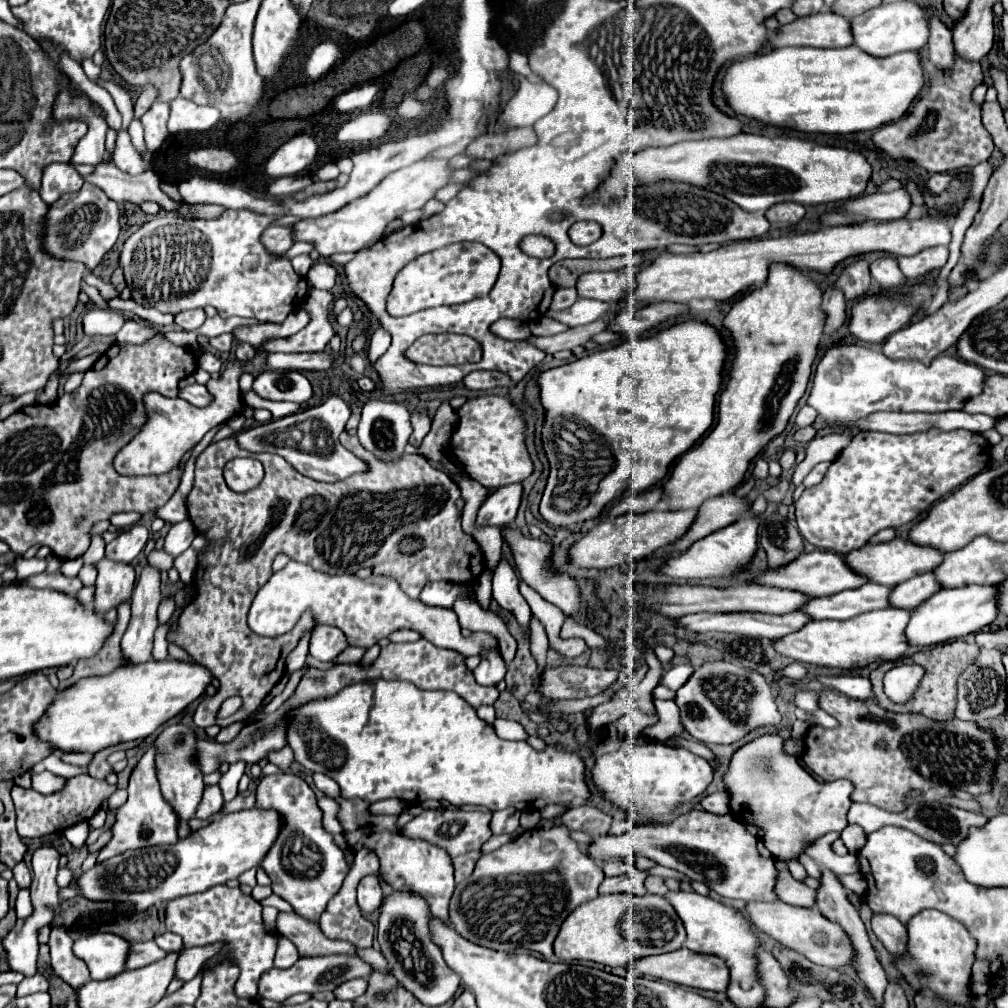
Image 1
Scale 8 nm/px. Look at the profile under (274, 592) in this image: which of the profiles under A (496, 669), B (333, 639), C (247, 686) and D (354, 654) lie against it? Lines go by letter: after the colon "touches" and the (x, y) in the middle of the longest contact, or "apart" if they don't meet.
A: touches (487, 647)
B: touches (339, 629)
C: touches (274, 635)
D: touches (357, 646)

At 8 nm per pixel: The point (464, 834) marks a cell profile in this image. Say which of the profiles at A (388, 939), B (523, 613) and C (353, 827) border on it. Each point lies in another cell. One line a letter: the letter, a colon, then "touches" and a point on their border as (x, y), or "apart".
A: apart
B: apart
C: touches (426, 841)

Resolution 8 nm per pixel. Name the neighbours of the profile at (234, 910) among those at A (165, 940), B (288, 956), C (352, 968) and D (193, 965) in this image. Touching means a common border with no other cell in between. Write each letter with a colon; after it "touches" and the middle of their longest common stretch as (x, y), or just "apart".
A: touches (177, 935)
B: touches (276, 950)
C: touches (259, 978)
D: touches (203, 946)

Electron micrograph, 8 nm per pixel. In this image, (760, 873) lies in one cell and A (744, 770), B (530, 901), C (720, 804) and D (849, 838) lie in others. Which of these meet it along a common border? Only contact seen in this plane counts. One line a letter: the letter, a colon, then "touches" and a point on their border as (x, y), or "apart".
A: touches (768, 849)
B: touches (594, 858)
C: touches (712, 812)
D: apart

